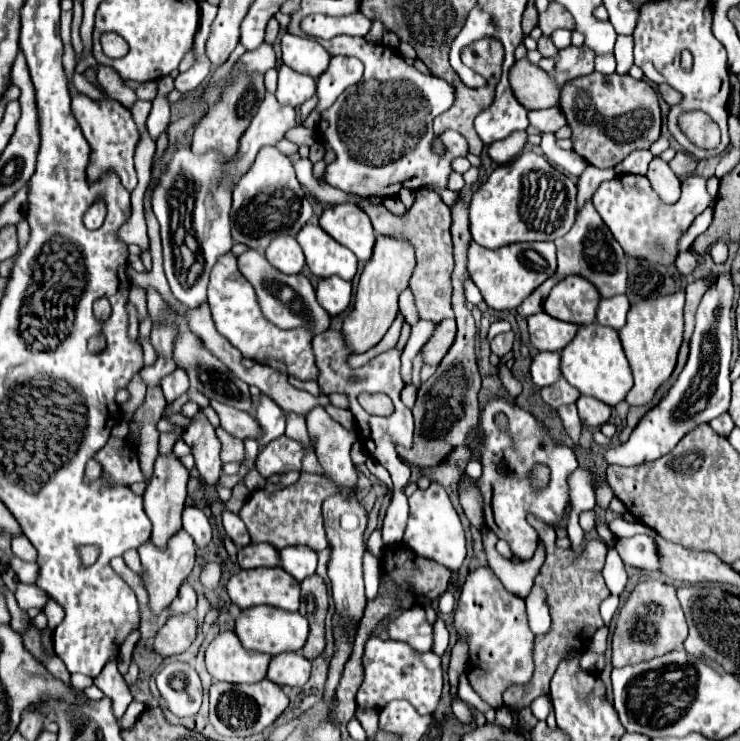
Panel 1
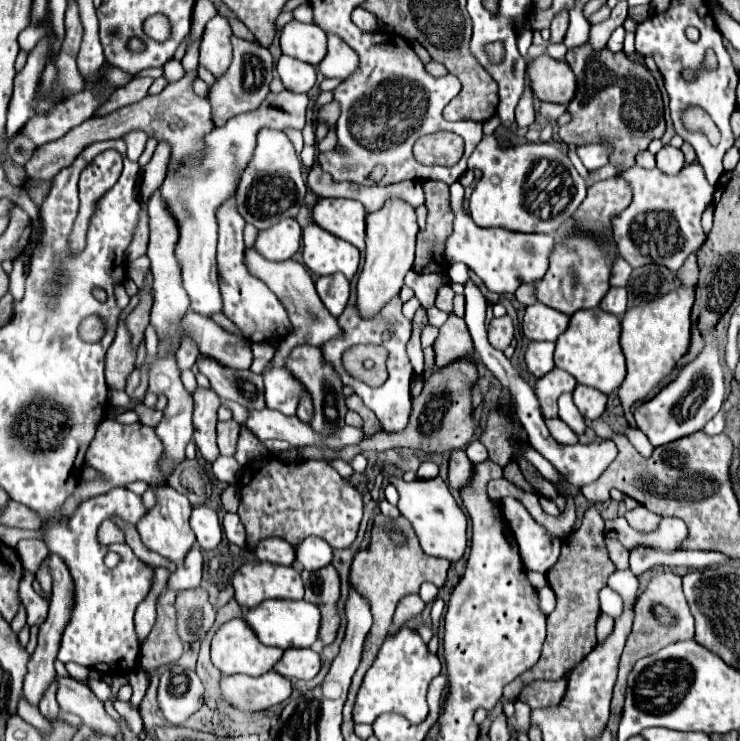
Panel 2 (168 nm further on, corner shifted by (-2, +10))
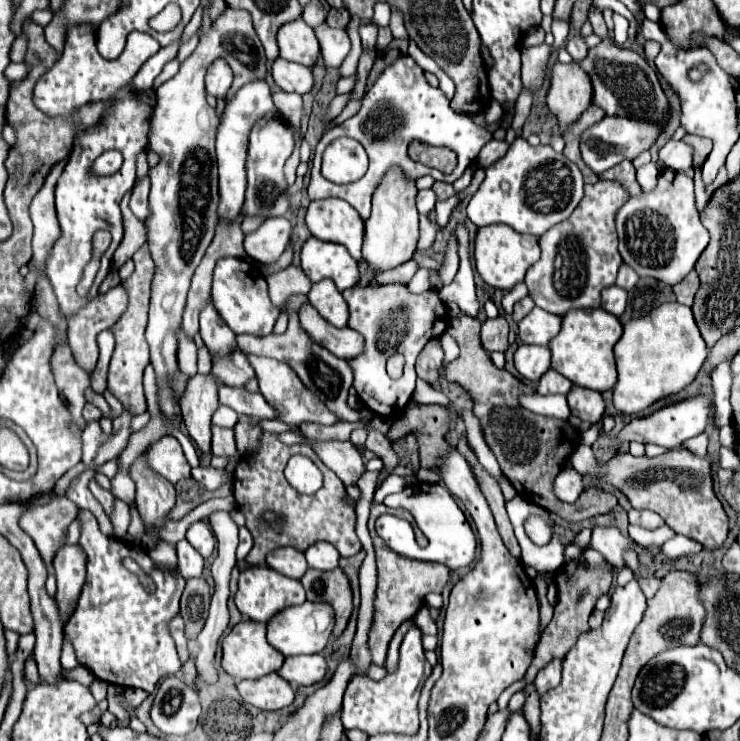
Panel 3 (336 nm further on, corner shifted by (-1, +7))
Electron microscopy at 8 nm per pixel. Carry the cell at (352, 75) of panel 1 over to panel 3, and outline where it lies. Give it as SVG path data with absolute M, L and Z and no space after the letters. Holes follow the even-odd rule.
M323 23L321 27L315 29L315 33L317 33L317 39L323 49L325 65L339 67L351 49L351 41L349 41L347 31L345 29L331 29Z

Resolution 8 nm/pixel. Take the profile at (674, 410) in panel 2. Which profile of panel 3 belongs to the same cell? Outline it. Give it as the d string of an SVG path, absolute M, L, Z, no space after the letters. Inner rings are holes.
M697 395L697 397L685 399L681 403L663 407L649 417L633 419L631 423L625 425L625 429L621 431L619 437L621 437L621 441L639 441L643 445L653 443L653 445L663 445L667 449L675 449L675 447L681 447L681 443L685 439L703 433L709 423L711 423L711 401L707 399L707 395Z

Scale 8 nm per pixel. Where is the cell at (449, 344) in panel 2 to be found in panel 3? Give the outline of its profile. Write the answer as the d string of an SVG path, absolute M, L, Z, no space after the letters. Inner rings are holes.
M459 317L451 319L447 325L447 333L457 341L461 355L445 367L445 379L459 383L473 399L473 413L483 425L487 445L495 453L503 475L511 481L511 485L517 489L517 495L547 509L549 513L557 513L565 521L583 521L591 519L603 513L613 511L617 505L617 497L611 491L597 489L597 493L583 493L577 503L563 503L553 493L553 481L555 475L561 471L559 465L563 465L565 459L571 457L571 453L581 443L581 431L571 425L569 421L553 419L535 415L519 405L521 393L533 393L533 389L519 379L515 379L509 371L497 369L485 349L481 349L479 339L481 321L477 317ZM483 359L483 365L481 365ZM555 443L555 453L553 453Z

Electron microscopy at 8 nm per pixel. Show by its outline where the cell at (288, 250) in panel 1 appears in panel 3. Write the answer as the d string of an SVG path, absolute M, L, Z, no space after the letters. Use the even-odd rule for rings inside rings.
M285 217L267 219L257 231L247 233L243 247L257 263L275 263L291 239L293 227Z

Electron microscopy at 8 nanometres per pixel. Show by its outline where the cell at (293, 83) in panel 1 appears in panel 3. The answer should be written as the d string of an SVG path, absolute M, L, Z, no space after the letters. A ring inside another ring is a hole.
M277 57L273 63L273 81L283 89L283 91L293 91L293 93L307 93L313 87L313 75L311 69L307 69L305 65L287 61Z

